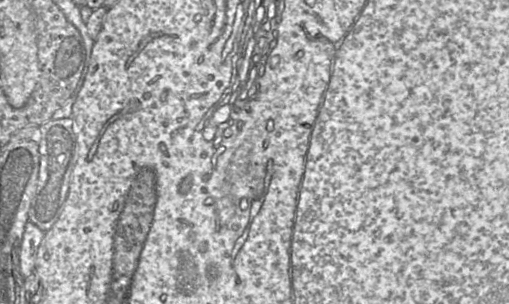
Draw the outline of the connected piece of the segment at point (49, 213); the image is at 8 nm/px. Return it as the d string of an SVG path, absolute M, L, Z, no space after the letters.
M71 117L59 120L51 119L39 126L39 129L41 138L38 185L28 212L28 219L45 233L58 219L68 195L72 172L77 159L77 141Z

